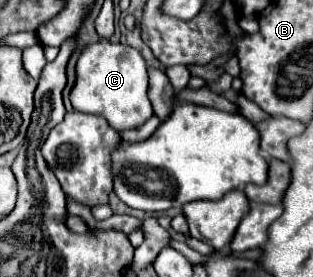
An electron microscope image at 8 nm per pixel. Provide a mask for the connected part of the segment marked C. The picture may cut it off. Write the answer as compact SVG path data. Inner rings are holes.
M110 41L90 43L76 61L76 83L70 91L70 103L80 113L104 117L116 131L134 129L152 117L152 105L146 95L146 61L134 47Z

